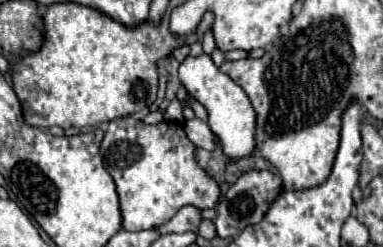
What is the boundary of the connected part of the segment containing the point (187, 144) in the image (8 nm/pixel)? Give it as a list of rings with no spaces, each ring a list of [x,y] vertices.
[[[133,117],[113,119],[109,121],[101,143],[101,157],[117,185],[125,231],[143,231],[147,227],[157,229],[183,205],[207,209],[215,207],[221,197],[219,183],[199,167],[195,145],[187,139],[181,123],[163,121],[147,125]]]

